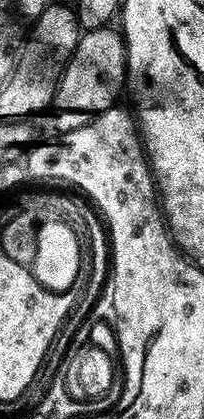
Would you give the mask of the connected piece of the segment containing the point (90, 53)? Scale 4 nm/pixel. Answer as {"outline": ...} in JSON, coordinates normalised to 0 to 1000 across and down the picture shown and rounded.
{"outline":[[[515,62],[392,81],[387,105],[289,189],[289,208],[270,217],[265,263],[289,263],[309,274],[441,279],[569,253],[578,236],[564,234],[613,217],[623,119],[598,81],[578,72],[544,72],[539,62]]]}

